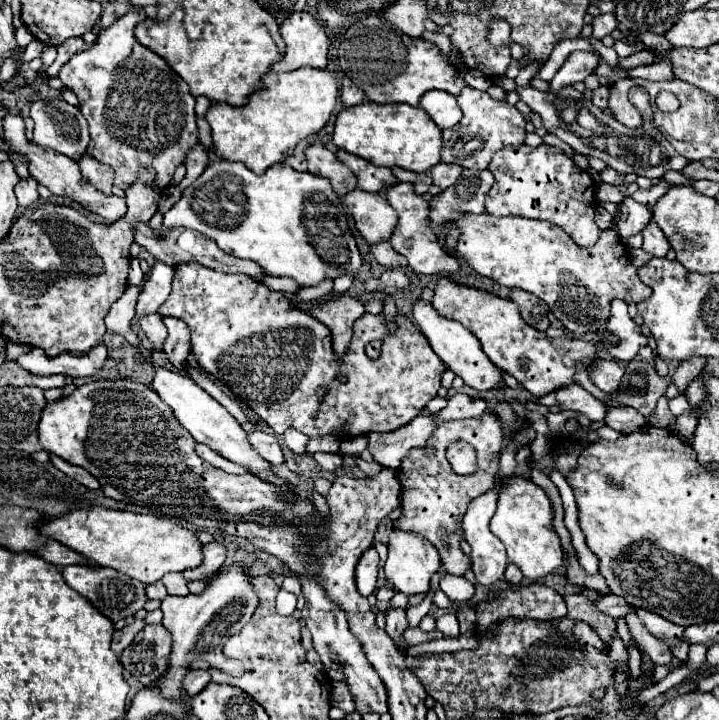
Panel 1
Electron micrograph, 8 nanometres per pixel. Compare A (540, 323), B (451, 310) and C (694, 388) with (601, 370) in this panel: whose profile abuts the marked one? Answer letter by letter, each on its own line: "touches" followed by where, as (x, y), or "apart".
A: apart
B: touches (594, 363)
C: apart

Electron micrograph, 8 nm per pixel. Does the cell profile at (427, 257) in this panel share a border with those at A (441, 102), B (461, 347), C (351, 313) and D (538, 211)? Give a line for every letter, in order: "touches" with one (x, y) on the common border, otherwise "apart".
A: apart
B: apart
C: apart
D: apart

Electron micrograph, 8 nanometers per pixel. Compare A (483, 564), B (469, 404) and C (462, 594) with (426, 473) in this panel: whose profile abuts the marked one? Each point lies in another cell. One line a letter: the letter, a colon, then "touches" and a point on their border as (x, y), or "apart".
A: touches (474, 500)
B: touches (460, 418)
C: touches (452, 573)

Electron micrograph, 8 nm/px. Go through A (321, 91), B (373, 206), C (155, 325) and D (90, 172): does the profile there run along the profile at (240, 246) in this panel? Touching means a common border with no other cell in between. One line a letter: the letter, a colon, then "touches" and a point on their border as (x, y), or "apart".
A: touches (248, 167)
B: touches (344, 205)
C: apart
D: apart

